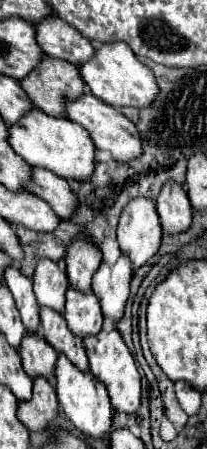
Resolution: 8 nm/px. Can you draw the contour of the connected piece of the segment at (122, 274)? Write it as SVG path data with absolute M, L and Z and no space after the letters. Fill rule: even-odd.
M120 255L112 267L102 261L92 277L92 291L102 305L102 313L104 317L112 317L114 323L124 313L124 305L130 295L130 279L132 263L126 255Z

